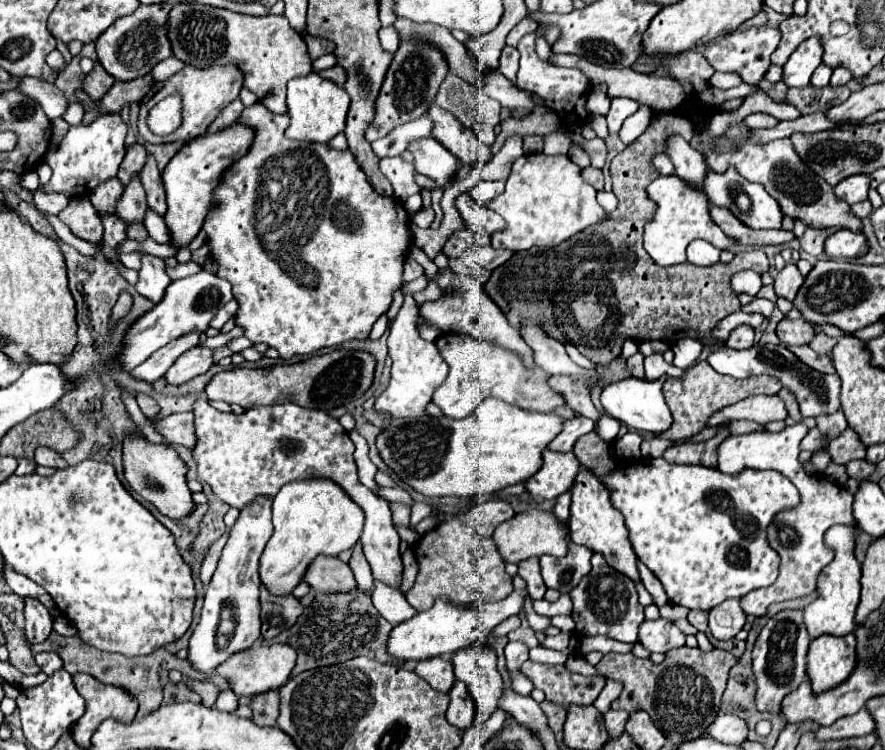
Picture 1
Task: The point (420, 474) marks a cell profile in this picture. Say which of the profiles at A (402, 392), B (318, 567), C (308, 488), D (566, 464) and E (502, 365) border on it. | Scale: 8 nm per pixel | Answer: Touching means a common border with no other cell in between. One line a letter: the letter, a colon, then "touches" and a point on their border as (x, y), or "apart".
A: touches (408, 417)
B: apart
C: apart
D: touches (540, 467)
E: touches (502, 400)

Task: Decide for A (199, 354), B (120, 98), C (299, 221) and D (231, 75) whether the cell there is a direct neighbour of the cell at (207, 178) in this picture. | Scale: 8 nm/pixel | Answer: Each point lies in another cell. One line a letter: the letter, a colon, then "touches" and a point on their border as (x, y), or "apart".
A: apart
B: apart
C: touches (230, 166)
D: touches (195, 138)

